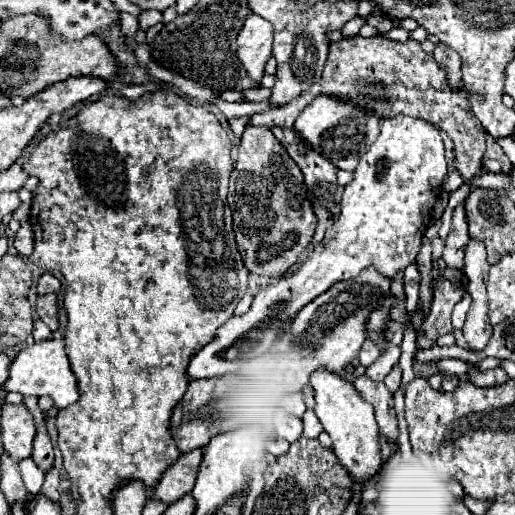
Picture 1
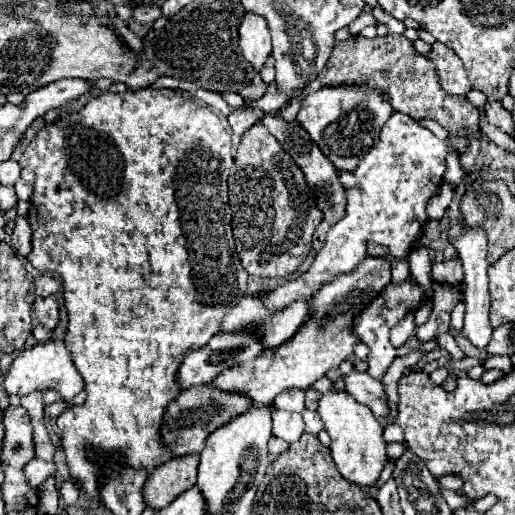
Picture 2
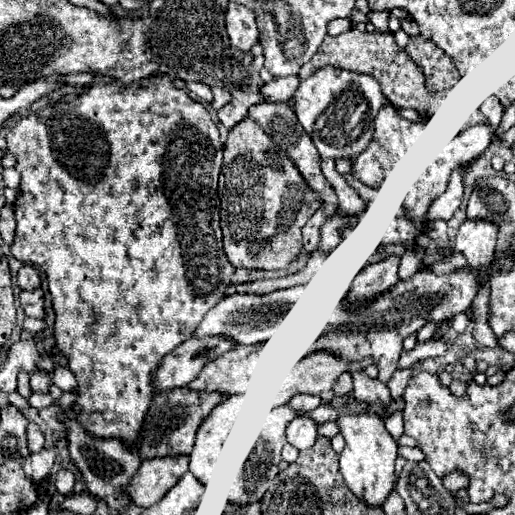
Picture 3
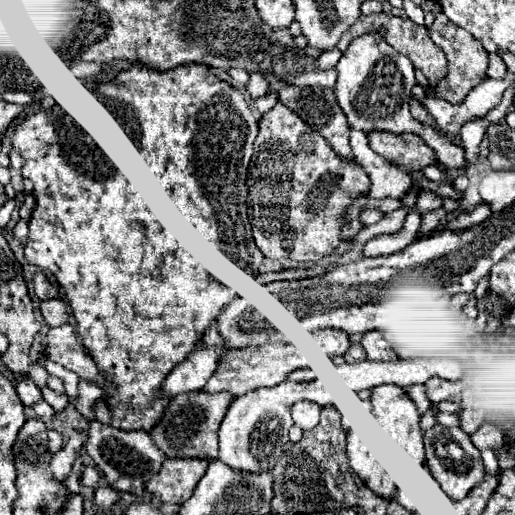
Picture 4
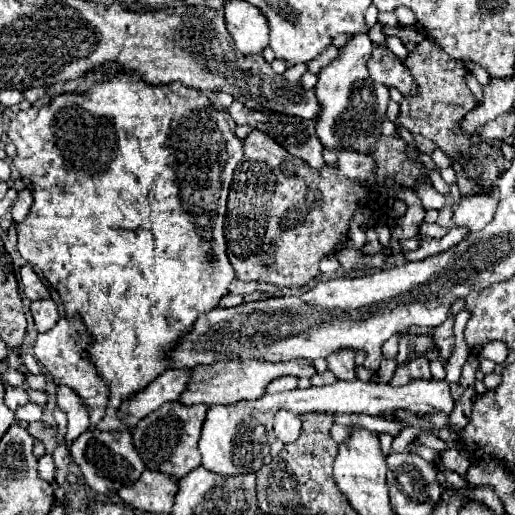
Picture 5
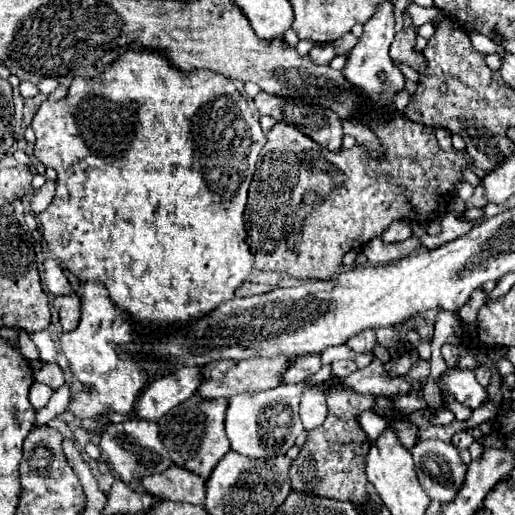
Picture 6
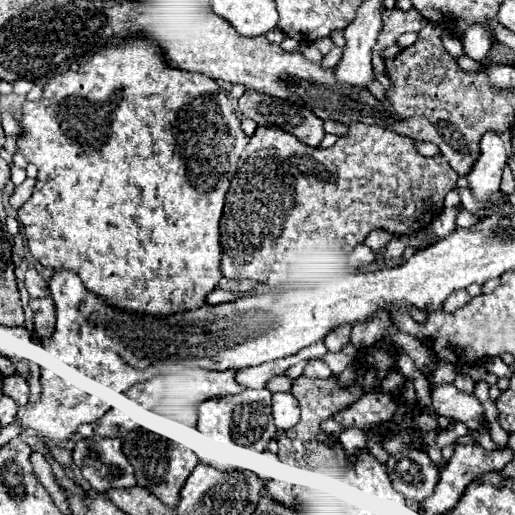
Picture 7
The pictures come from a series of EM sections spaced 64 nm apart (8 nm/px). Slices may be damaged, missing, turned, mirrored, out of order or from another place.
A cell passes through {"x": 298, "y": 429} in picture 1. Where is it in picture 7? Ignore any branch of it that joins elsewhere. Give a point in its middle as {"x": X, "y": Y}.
{"x": 286, "y": 406}

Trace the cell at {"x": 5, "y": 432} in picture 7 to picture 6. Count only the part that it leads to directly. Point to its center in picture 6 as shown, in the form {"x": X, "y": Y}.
{"x": 61, "y": 398}

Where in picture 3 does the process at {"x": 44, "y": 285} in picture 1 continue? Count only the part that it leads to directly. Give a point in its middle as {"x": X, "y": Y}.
{"x": 29, "y": 279}

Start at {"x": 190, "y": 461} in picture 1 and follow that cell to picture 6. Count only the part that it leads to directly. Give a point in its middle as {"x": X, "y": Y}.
{"x": 177, "y": 485}

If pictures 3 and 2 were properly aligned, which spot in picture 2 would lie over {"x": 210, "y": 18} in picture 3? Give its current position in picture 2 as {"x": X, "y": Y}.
{"x": 223, "y": 27}

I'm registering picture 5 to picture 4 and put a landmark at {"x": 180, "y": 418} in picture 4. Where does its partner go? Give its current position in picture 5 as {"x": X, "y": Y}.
{"x": 163, "y": 427}

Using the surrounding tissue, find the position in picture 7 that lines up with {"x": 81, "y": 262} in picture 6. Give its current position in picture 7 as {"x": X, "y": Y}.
{"x": 60, "y": 262}

